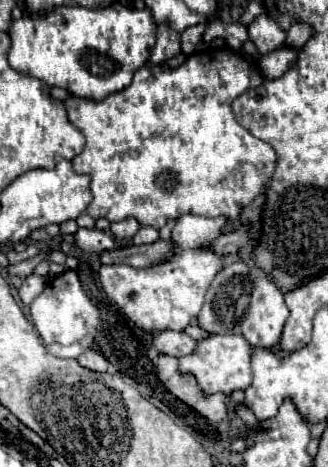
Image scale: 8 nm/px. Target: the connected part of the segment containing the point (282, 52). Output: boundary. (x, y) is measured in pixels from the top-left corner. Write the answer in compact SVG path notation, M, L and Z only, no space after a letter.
M278 48L266 56L262 56L260 60L260 70L264 70L264 78L266 80L272 80L272 78L280 78L296 60L296 54L298 50L294 48Z

